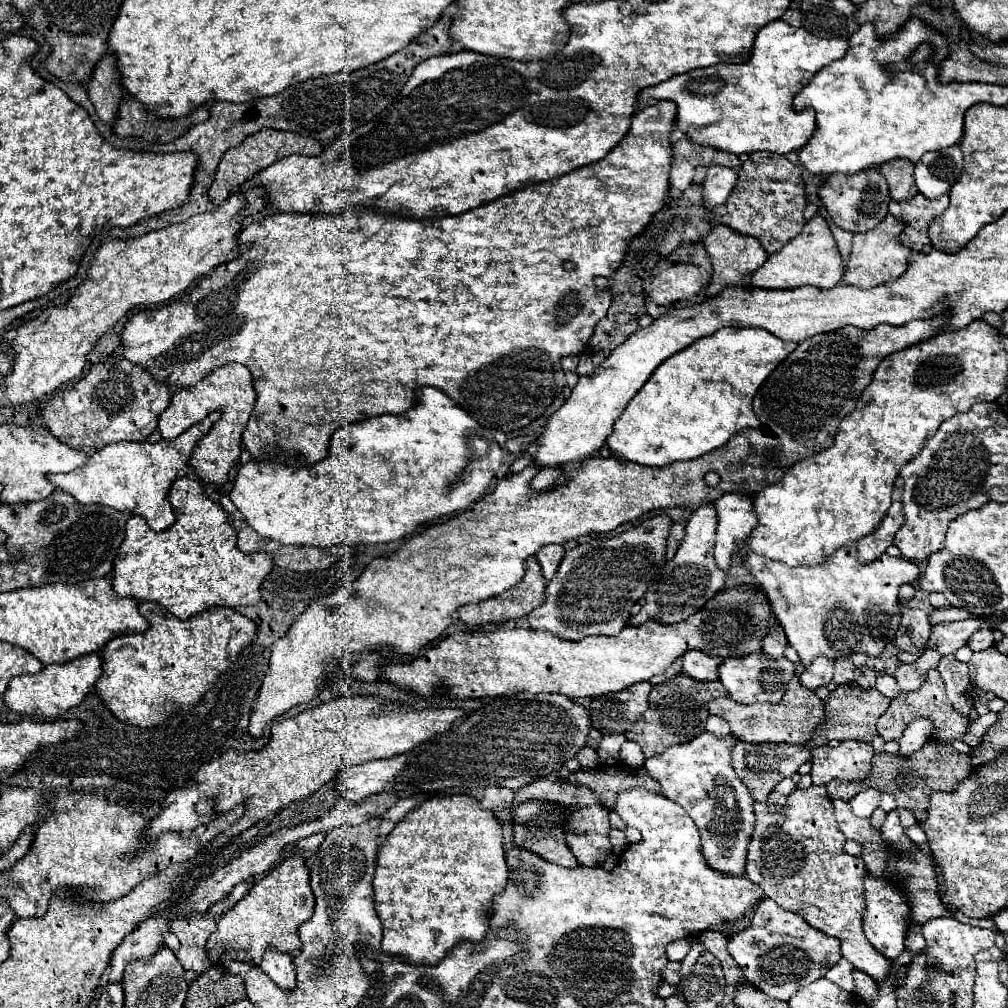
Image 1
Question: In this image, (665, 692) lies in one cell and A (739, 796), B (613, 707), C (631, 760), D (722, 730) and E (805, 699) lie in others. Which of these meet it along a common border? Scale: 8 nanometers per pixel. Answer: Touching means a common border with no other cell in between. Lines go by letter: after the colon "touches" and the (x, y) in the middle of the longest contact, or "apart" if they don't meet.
A: touches (674, 745)
B: touches (643, 711)
C: touches (638, 745)
D: touches (705, 723)
E: touches (710, 700)

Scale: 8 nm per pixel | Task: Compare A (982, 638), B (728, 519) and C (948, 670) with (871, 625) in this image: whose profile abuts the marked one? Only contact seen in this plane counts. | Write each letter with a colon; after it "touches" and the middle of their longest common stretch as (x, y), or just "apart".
A: apart
B: touches (736, 545)
C: apart

